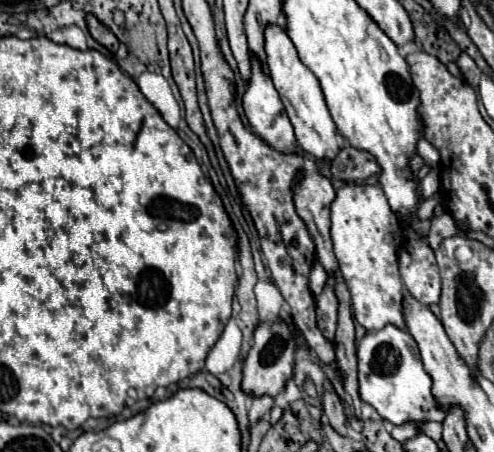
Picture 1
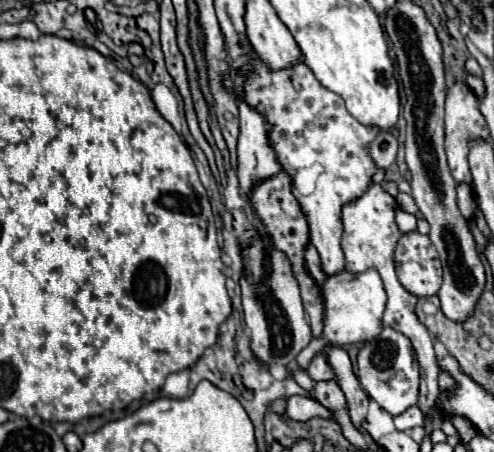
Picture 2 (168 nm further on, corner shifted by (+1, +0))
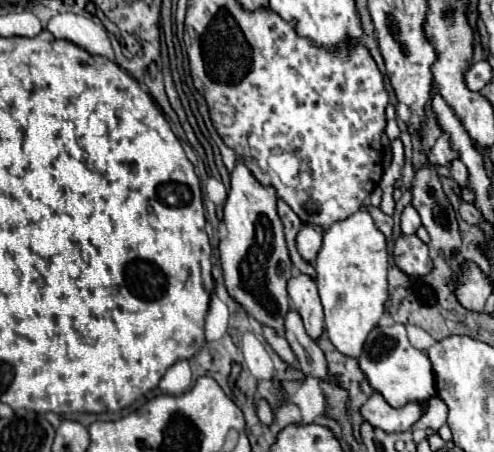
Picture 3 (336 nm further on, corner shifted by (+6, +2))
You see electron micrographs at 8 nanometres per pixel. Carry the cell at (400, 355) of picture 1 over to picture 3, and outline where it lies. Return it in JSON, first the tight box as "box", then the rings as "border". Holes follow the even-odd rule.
{"box":[359,323,435,407],"border":[[[395,323],[391,327],[375,327],[365,341],[359,365],[371,387],[381,393],[391,407],[403,407],[409,401],[429,399],[435,393],[435,377],[429,357],[425,351],[419,351],[409,343],[405,325]]]}

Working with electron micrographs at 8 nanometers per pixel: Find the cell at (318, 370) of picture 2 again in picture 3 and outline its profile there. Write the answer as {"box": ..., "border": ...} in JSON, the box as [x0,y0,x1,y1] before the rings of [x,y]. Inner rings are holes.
{"box":[287,273,323,339],"border":[[[297,273],[295,277],[289,279],[287,283],[289,299],[291,299],[291,309],[297,309],[305,321],[305,329],[309,329],[309,335],[313,339],[319,339],[323,331],[323,309],[321,301],[317,297],[317,285],[313,277]]]}

